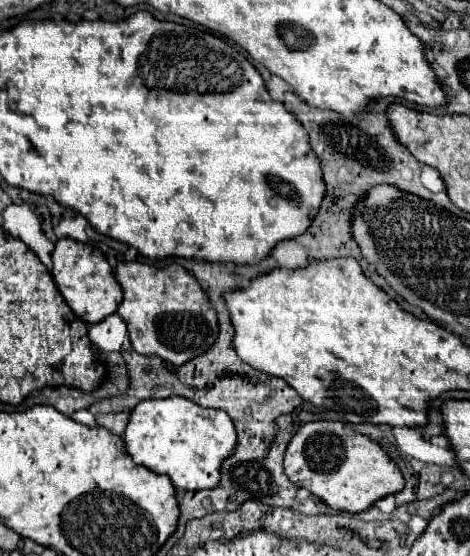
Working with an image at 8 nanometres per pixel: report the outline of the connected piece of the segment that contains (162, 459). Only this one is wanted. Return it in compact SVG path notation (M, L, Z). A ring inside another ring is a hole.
M186 397L142 399L130 413L124 431L126 451L136 465L168 475L176 489L200 491L218 485L218 465L236 445L232 419L220 409L206 409Z

